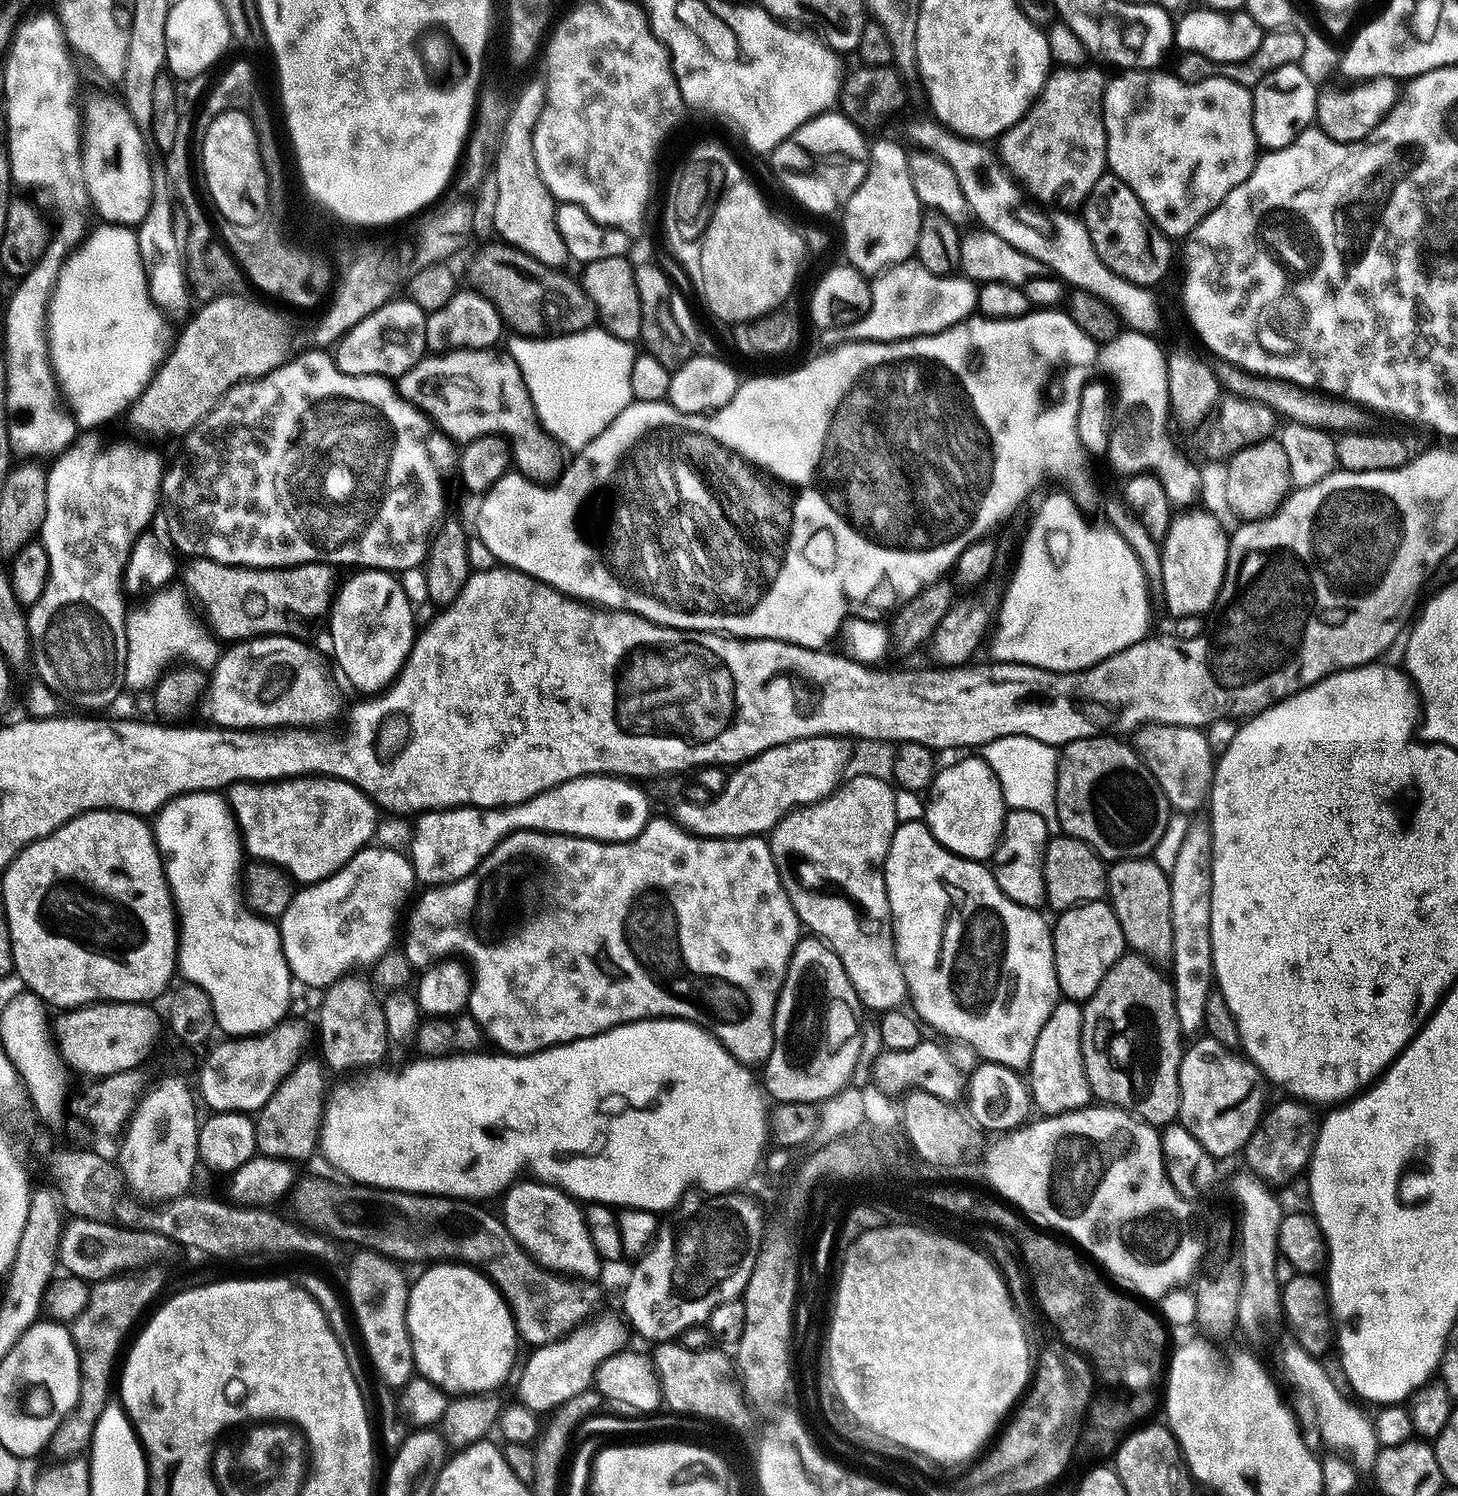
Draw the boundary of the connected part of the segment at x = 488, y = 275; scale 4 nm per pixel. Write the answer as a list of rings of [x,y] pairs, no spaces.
[[[503,242],[488,244],[480,248],[472,256],[468,264],[468,284],[471,291],[484,296],[496,308],[501,321],[513,329],[513,333],[529,338],[547,338],[550,336],[569,336],[571,332],[582,332],[586,328],[593,327],[594,309],[585,295],[583,288],[575,279],[562,276],[563,273],[548,268],[542,262],[530,258],[524,252]]]

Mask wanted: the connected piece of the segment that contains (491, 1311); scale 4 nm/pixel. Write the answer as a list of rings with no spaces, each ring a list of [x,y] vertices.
[[[436,1262],[417,1280],[411,1281],[408,1290],[408,1333],[412,1343],[412,1353],[416,1372],[425,1376],[445,1394],[474,1396],[492,1394],[496,1387],[517,1367],[516,1342],[518,1333],[512,1309],[508,1307],[504,1295],[497,1290],[483,1272],[459,1262]]]

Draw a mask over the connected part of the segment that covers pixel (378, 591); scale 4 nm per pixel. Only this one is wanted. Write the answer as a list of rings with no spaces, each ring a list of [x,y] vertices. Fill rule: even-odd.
[[[358,570],[348,581],[341,583],[335,595],[330,615],[327,617],[328,632],[332,635],[332,652],[336,655],[339,675],[349,680],[360,692],[380,694],[404,670],[404,663],[412,653],[412,642],[418,635],[418,624],[412,621],[414,605],[404,593],[401,581],[393,573],[383,570]]]

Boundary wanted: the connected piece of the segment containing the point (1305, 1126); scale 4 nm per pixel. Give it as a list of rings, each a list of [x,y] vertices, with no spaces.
[[[1284,1098],[1281,1104],[1263,1113],[1262,1119],[1243,1146],[1242,1157],[1248,1163],[1247,1171],[1268,1186],[1288,1184],[1309,1167],[1312,1150],[1316,1146],[1317,1129],[1312,1128],[1312,1116],[1303,1103]]]

